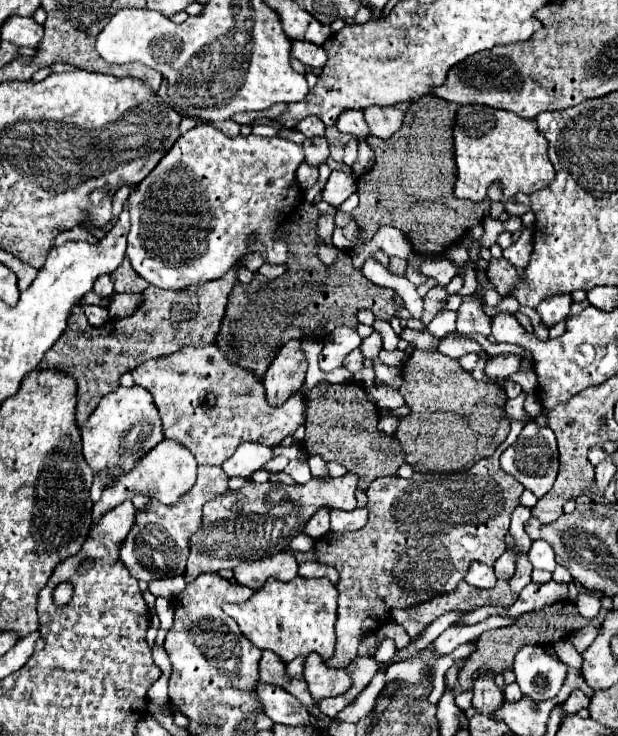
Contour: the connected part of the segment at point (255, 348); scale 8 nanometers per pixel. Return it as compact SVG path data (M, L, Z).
M304 204L284 222L280 238L288 242L286 272L266 284L262 284L260 278L254 278L250 284L238 282L230 292L222 330L216 338L216 344L234 364L250 368L258 378L264 376L276 352L290 338L324 338L340 326L356 330L356 314L360 310L372 310L376 318L392 320L396 310L404 308L404 302L394 298L396 292L392 288L372 284L360 268L354 268L346 250L338 250L332 266L324 266L324 262L316 258L316 216L304 216Z

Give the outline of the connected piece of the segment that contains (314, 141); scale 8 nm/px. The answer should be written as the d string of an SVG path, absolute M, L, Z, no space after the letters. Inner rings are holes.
M312 136L312 138L306 138L304 144L302 144L304 152L306 152L306 164L310 166L320 166L326 162L326 158L330 156L330 150L328 150L328 142L324 136Z

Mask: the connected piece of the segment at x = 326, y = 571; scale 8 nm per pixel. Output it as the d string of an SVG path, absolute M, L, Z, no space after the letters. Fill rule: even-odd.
M302 562L298 574L302 574L302 578L327 578L334 584L339 581L339 573L329 565L319 562Z

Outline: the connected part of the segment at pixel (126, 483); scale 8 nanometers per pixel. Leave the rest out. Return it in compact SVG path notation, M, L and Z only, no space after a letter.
M164 438L162 442L156 444L148 454L144 454L132 468L130 472L122 472L112 486L108 486L102 492L100 502L94 504L92 518L100 518L100 514L112 510L124 500L130 500L132 494L144 494L144 496L156 496L164 504L174 504L184 492L188 492L196 482L196 458L192 458L192 452L186 446L180 446L180 442L172 442L170 438Z

